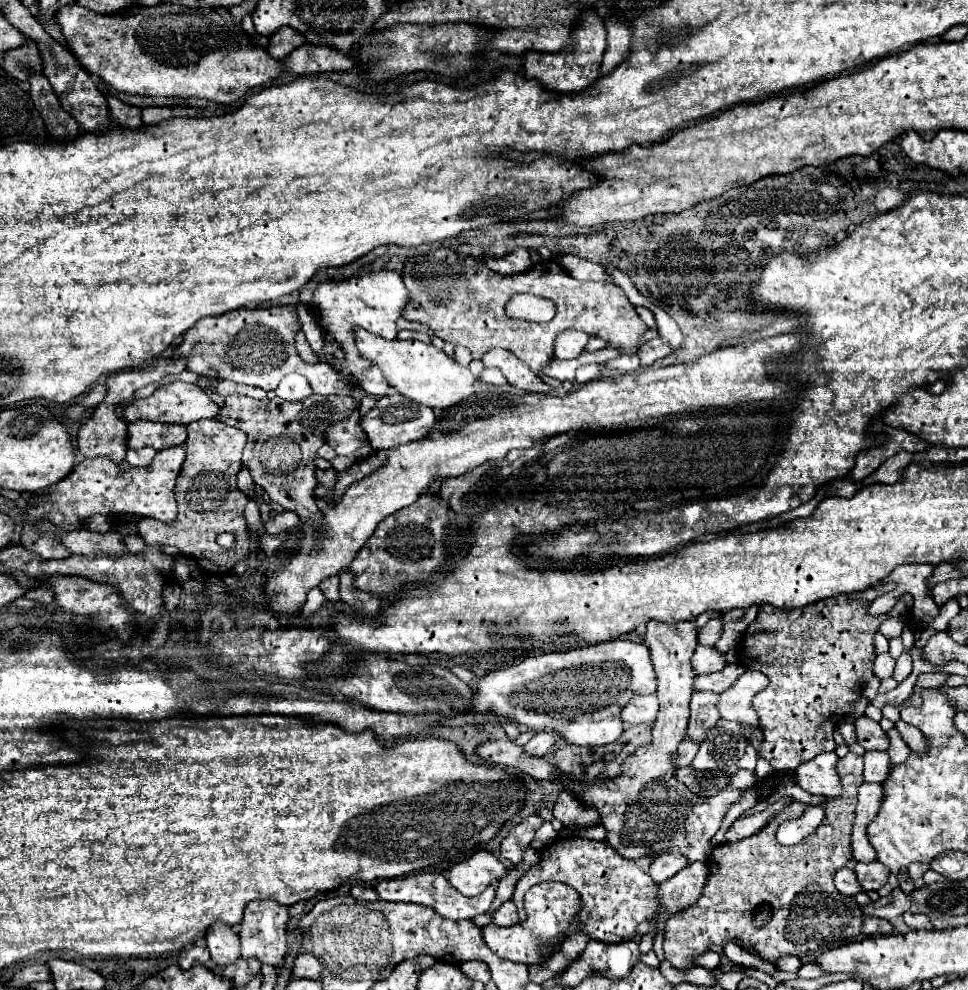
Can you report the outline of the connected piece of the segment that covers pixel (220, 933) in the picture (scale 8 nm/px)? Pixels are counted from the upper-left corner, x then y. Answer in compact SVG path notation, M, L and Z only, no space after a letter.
M216 923L212 925L212 929L208 929L206 943L212 955L212 961L216 965L228 965L240 957L238 935L232 931L232 927L224 923Z

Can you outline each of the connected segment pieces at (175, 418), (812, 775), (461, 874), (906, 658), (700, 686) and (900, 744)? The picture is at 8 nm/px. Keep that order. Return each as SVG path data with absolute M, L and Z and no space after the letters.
M170 383L166 387L160 387L158 391L154 391L150 397L146 399L136 399L132 403L128 403L122 411L124 419L128 423L144 419L144 421L156 421L156 423L178 423L178 425L188 425L192 421L200 421L200 419L214 419L218 415L218 405L198 387L192 383Z
M822 753L796 769L796 781L802 789L814 795L836 797L840 793L840 781L836 773L836 753Z
M478 851L466 861L460 861L448 869L448 881L458 893L474 897L482 893L490 883L506 875L506 867L490 853Z
M902 653L898 659L896 659L896 667L894 667L894 679L898 683L902 683L908 675L912 673L912 659L910 659L910 653Z
M732 663L726 665L724 671L718 673L710 673L710 675L698 675L694 679L694 691L712 691L712 693L722 693L724 689L728 689L740 675L744 673L744 667L740 663Z
M890 729L888 737L890 737L890 747L887 753L889 754L891 763L893 765L904 763L911 753L909 747L904 743L904 739L900 737L900 733L896 729Z

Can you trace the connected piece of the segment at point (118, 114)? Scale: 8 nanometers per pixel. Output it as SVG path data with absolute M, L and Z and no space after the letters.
M106 95L106 99L108 99L108 107L110 107L110 115L112 115L114 125L128 127L128 129L144 127L142 117L140 117L142 109L128 105L128 103L122 103L122 101L118 101L116 97L110 97L110 95Z

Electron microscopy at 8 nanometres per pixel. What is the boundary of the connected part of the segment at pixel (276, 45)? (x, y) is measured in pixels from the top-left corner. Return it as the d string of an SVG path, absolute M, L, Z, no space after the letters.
M280 27L272 37L270 37L270 43L268 43L268 53L276 59L276 61L282 61L286 55L290 55L292 51L296 51L300 45L304 45L306 39L292 27Z

